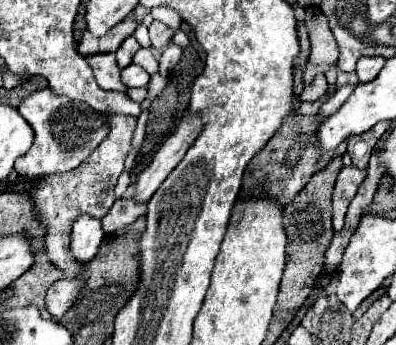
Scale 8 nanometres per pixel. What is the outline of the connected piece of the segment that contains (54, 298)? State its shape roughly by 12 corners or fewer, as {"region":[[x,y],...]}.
{"region":[[136,119],[112,131],[76,171],[38,179],[32,199],[62,277],[46,293],[56,319],[84,289],[68,249],[80,213],[104,217]]}

